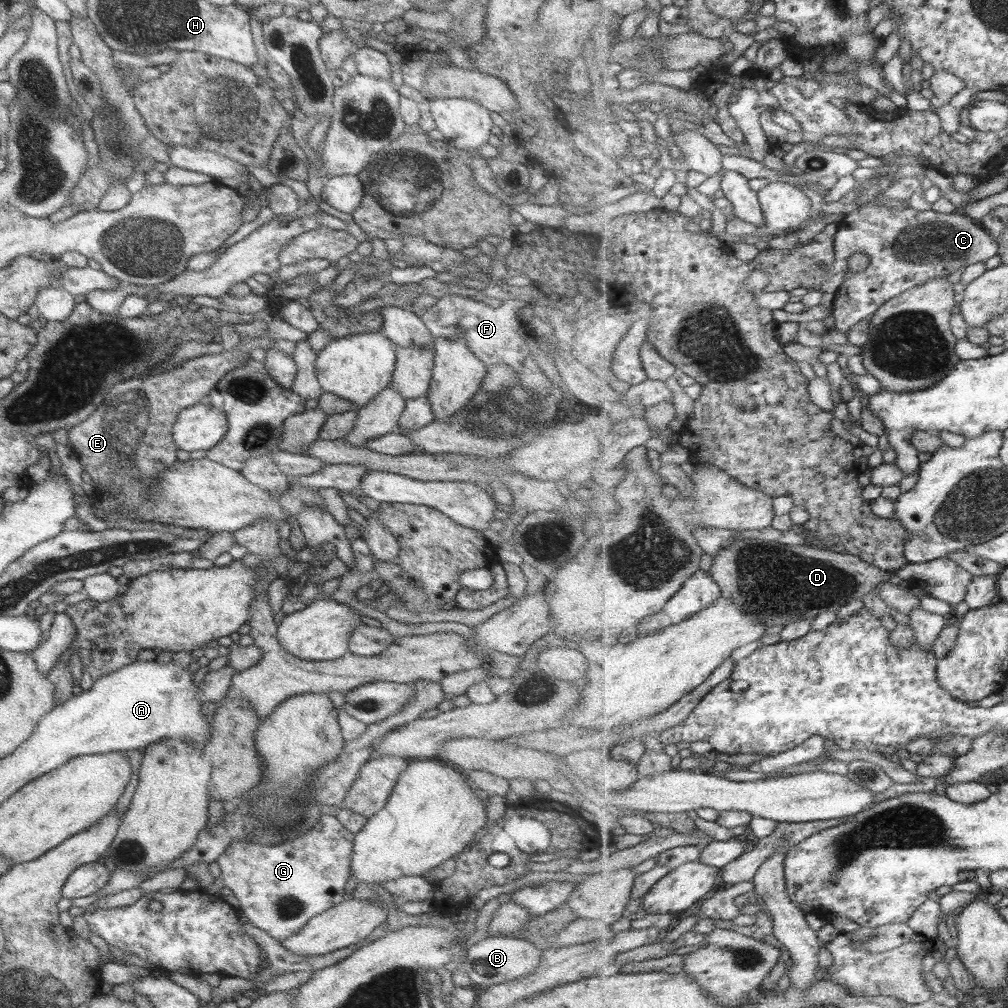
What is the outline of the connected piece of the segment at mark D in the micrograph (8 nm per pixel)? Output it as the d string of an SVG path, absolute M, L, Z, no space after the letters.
M759 538L740 540L721 548L714 556L710 575L722 588L722 596L732 598L748 616L762 620L767 627L787 626L805 618L814 619L824 610L836 612L854 598L863 598L870 592L878 592L880 585L893 577L893 571L881 570L860 556L823 549L820 544L791 546L781 542L767 542Z

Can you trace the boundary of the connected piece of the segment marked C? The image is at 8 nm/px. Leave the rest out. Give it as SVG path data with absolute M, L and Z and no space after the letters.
M871 201L839 220L834 238L835 270L847 273L853 254L866 254L869 264L862 272L849 274L835 293L833 316L835 328L846 336L868 317L875 315L889 300L907 290L953 274L974 262L985 262L1000 254L1000 243L979 222L963 212L938 213L905 207L885 207Z

